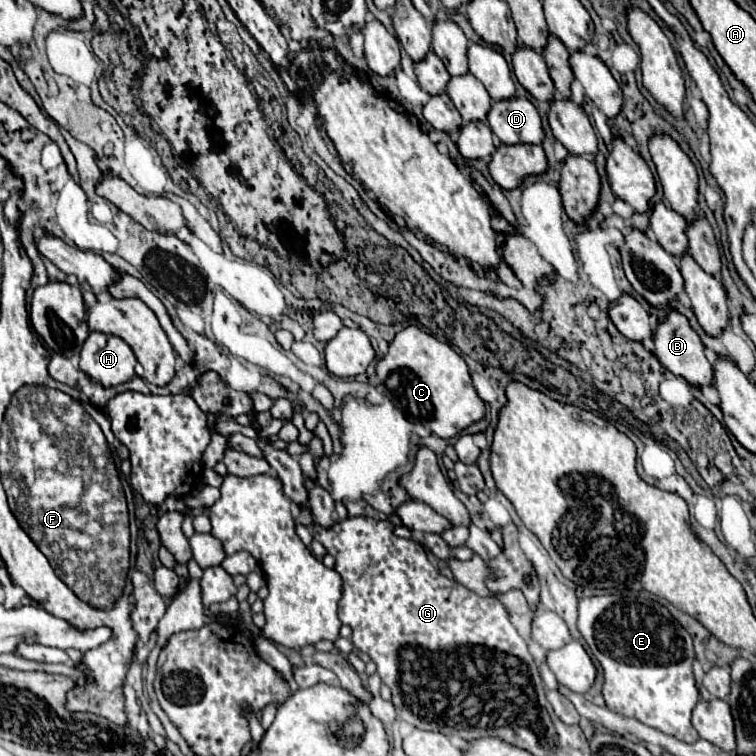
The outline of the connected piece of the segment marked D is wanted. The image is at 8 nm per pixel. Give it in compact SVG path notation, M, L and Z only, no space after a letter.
M521 96L491 102L487 122L493 134L507 144L515 142L541 144L545 136L537 108L527 98Z

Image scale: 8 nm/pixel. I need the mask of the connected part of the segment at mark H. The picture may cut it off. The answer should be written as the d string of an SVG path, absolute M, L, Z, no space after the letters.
M91 332L81 350L81 370L103 386L117 386L135 376L137 358L119 336Z

